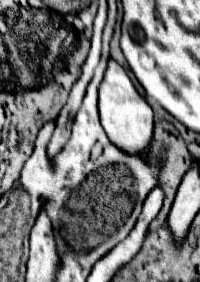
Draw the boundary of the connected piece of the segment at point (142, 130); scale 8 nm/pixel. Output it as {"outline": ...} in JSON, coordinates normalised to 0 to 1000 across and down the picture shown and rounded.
{"outline":[[[545,209],[545,238],[495,309],[495,401],[505,401],[505,443],[535,465],[535,486],[595,528],[635,543],[705,543],[745,521],[755,486],[765,486],[765,387],[695,337],[635,252],[565,209]]]}

